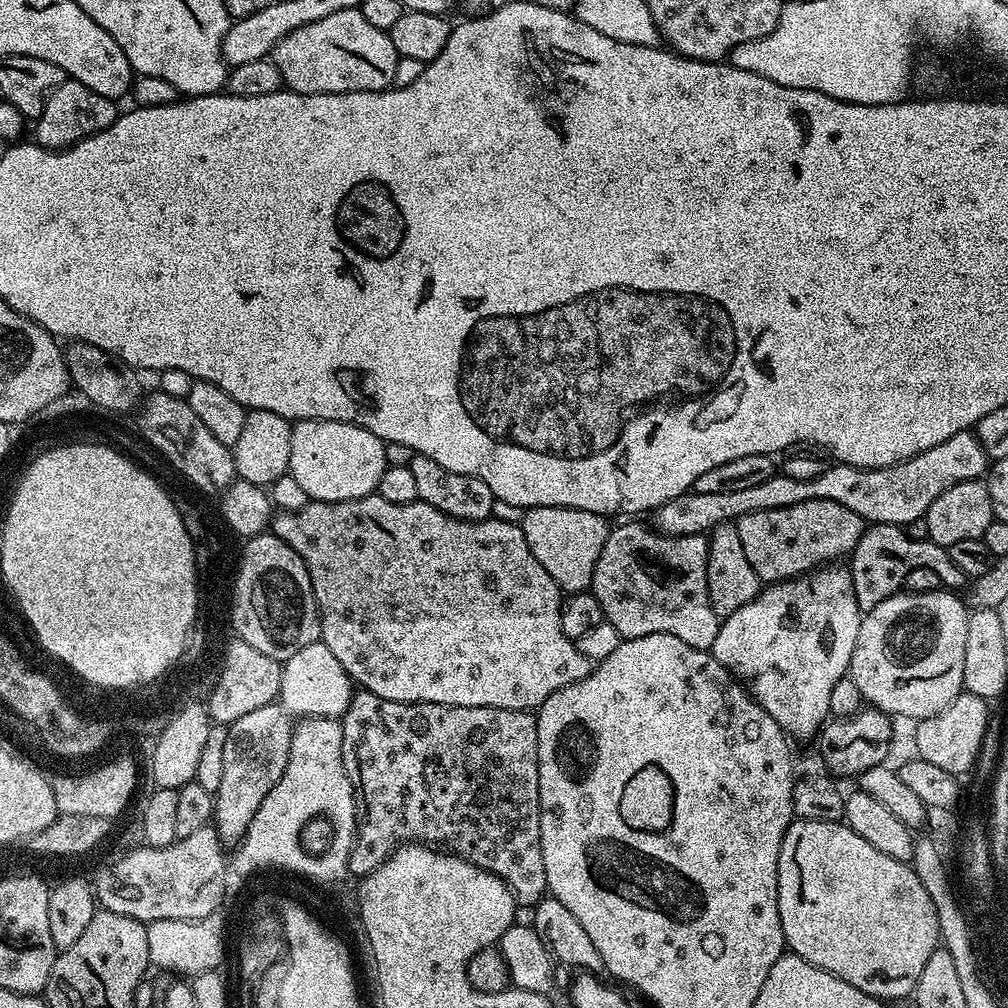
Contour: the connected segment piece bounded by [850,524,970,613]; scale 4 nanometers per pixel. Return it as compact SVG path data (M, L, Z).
M868 524L862 538L858 538L858 546L850 557L850 571L854 598L861 613L868 612L878 606L878 602L901 591L904 588L904 579L915 567L929 567L938 574L941 585L948 590L960 590L963 584L969 583L969 576L962 574L962 570L958 570L958 566L950 562L947 548L927 538L915 540L904 532L907 531L899 524Z

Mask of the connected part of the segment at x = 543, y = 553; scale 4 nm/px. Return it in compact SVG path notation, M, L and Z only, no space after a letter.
M542 506L527 509L519 526L526 538L526 546L530 546L530 554L534 554L542 570L554 578L561 593L571 594L591 589L594 566L602 554L602 546L606 546L610 531L609 521L605 517L590 510Z

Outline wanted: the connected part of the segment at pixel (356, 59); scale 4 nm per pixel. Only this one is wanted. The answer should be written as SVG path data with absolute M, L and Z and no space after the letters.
M359 8L338 10L310 22L272 47L270 59L282 74L284 88L303 96L339 92L382 92L393 87L398 59L391 35L366 22Z

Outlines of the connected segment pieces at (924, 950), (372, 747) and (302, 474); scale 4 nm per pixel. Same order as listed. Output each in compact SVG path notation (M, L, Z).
M793 819L782 838L782 850L778 854L778 914L782 922L785 945L795 955L842 978L842 982L850 982L850 986L885 1002L900 1000L903 996L911 997L915 993L916 983L926 966L926 961L930 959L930 954L934 954L934 950L941 943L938 916L935 914L934 904L930 900L925 886L922 886L915 876L913 869L905 861L890 858L890 854L882 854L882 850L874 850L874 846L870 846L870 842L866 842L866 838L854 834L852 828L839 820L814 822L813 820Z
M356 690L352 693L349 708L342 717L342 762L352 783L352 797L356 799L356 836L348 859L347 875L363 878L369 876L387 856L401 844L426 844L439 846L451 855L461 856L466 862L494 874L508 885L517 905L537 905L548 892L546 866L542 862L540 841L540 799L538 798L538 726L531 711L506 710L490 706L446 706L445 704L407 704L378 698L378 694Z
M297 420L292 424L290 434L290 466L289 473L294 481L308 495L309 501L346 502L357 500L363 496L371 496L376 491L378 482L388 467L384 453L384 441L379 440L370 430L360 428L357 424L334 422L333 420Z

